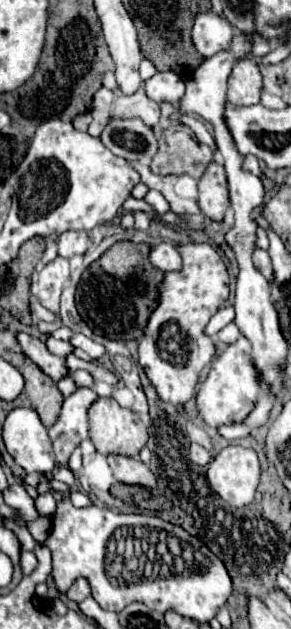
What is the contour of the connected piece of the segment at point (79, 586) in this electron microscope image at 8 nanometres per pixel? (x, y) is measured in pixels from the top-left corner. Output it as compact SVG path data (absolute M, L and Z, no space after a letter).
M79 577L69 589L67 589L67 599L71 599L71 601L75 601L75 603L81 603L85 597L89 597L91 595L91 587L87 585L87 579L85 577Z

